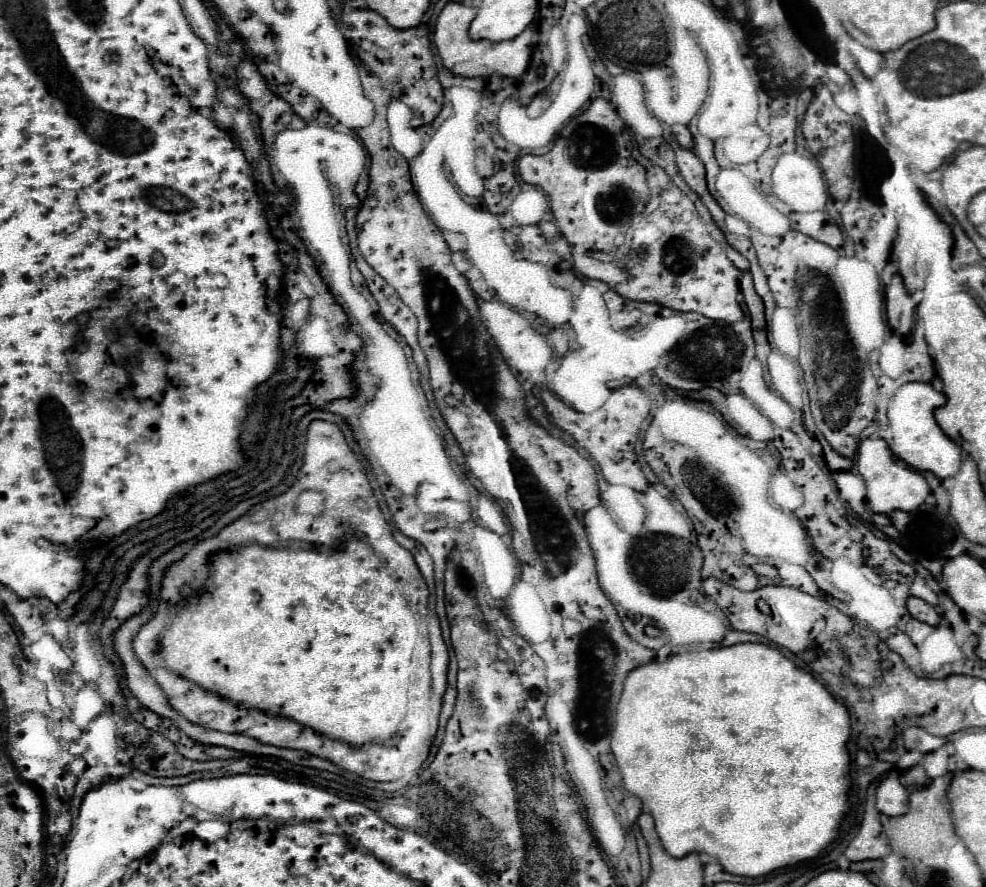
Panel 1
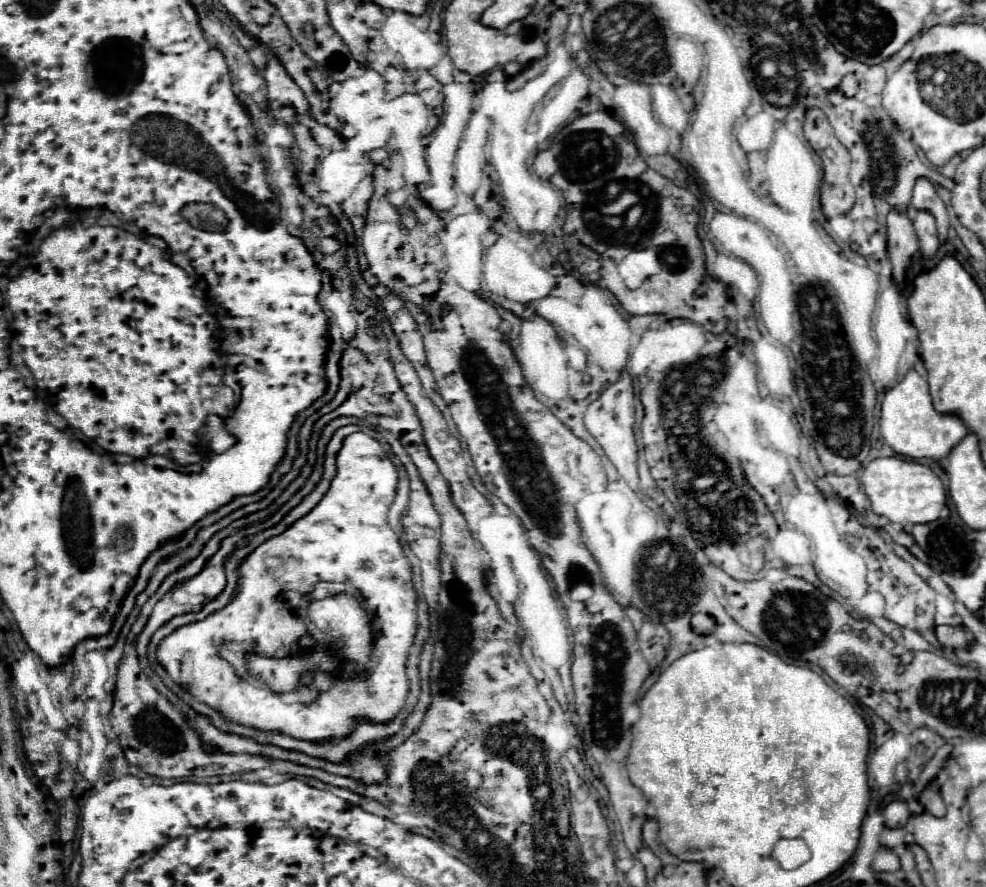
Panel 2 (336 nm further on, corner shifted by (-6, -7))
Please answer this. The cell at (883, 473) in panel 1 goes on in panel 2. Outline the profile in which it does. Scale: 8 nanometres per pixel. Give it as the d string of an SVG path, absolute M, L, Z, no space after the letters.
M877 458L867 464L861 484L871 500L871 510L897 524L929 524L939 518L947 506L947 496L939 476L925 464L901 458Z

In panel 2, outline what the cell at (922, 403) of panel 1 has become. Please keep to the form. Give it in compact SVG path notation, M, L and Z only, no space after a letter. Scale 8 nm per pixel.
M909 370L905 378L885 392L885 400L881 404L881 436L883 440L899 454L909 458L933 458L941 460L951 452L951 446L967 434L967 426L957 414L941 414L933 408L929 388L923 376L915 370Z

